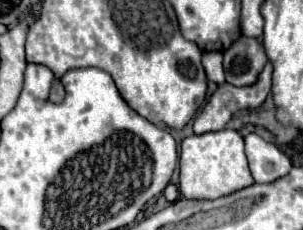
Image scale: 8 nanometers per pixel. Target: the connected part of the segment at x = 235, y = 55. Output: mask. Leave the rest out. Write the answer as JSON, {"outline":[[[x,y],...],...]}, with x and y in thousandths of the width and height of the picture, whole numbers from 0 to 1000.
{"outline":[[[795,152],[743,230],[736,230],[743,265],[743,343],[762,370],[782,378],[809,378],[809,370],[835,370],[848,352],[848,326],[861,317],[861,300],[881,274],[868,196],[855,170],[828,170]]]}

